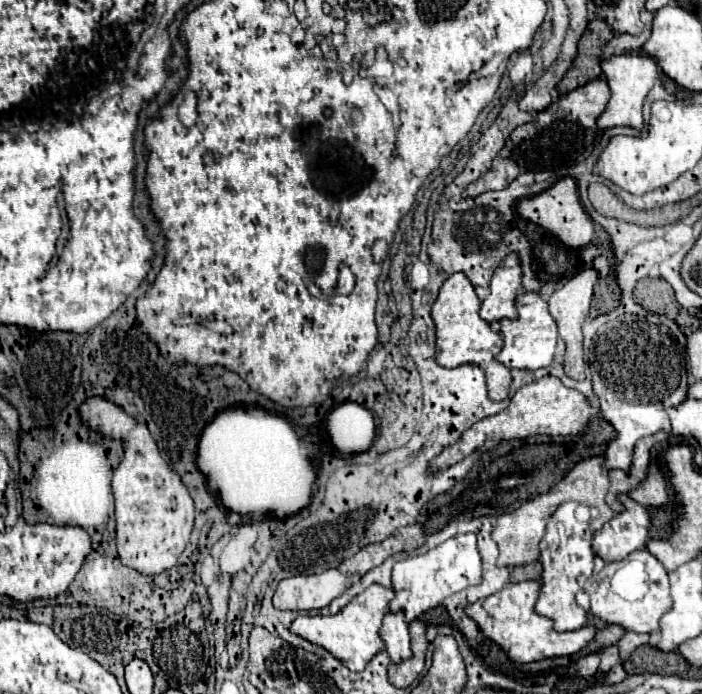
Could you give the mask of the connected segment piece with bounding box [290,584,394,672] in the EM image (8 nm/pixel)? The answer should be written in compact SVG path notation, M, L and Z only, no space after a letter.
M380 584L368 586L362 594L358 594L346 608L342 608L338 614L332 616L298 616L290 630L302 638L306 638L312 644L318 644L326 648L332 656L336 656L340 662L344 662L354 672L362 672L366 664L384 648L384 642L380 638L380 624L386 614L386 608L390 600L394 598L392 588L384 588Z

